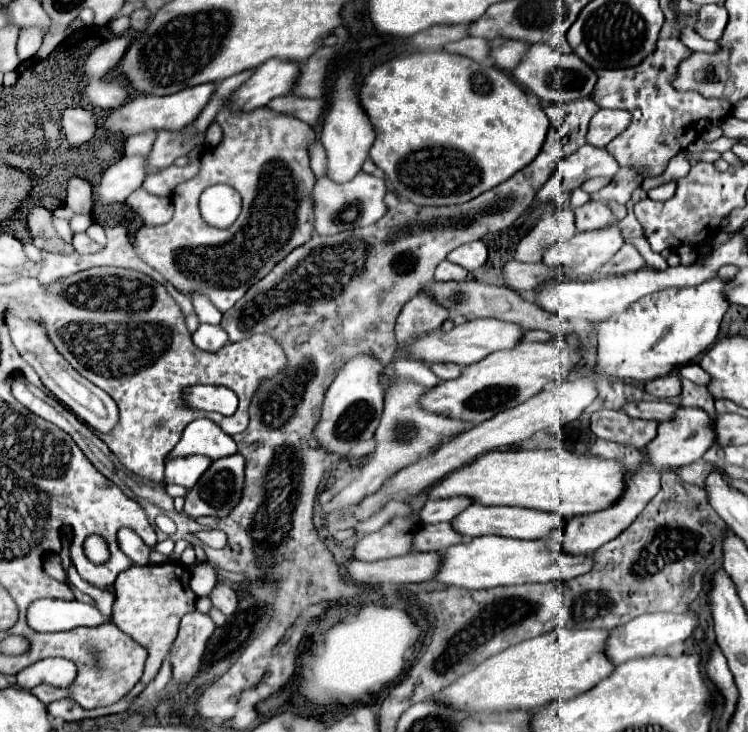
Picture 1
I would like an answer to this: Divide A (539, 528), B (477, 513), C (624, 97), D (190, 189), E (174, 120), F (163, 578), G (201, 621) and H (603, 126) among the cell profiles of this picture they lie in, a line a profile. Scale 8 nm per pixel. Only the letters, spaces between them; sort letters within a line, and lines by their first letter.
A B
C
D
E
F
G
H

